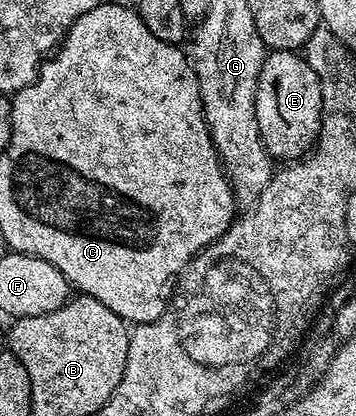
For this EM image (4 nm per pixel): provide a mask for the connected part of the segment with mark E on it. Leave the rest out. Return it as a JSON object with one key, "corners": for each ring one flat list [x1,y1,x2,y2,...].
{"corners":[[286,49,266,52,255,91,255,115,261,142,269,150,270,157,281,163,293,163,304,158,317,144,322,107,319,75,311,71,300,52]]}

